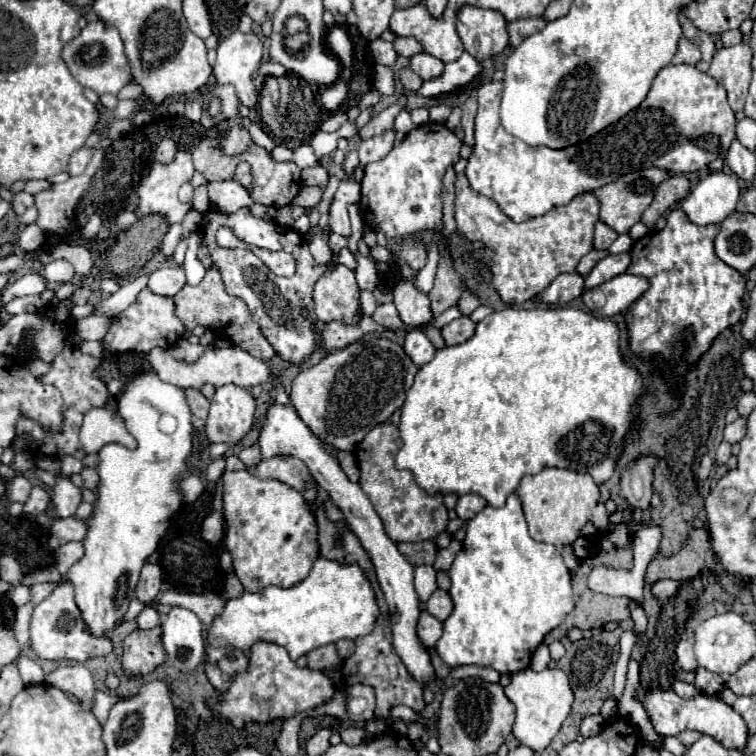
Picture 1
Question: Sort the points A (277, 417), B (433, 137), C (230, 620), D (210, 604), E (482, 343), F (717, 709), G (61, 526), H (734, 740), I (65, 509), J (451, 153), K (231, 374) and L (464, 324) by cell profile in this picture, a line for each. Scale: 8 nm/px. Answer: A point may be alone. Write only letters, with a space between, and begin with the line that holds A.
A
B J
C
D
E
F H
G
I
K
L

